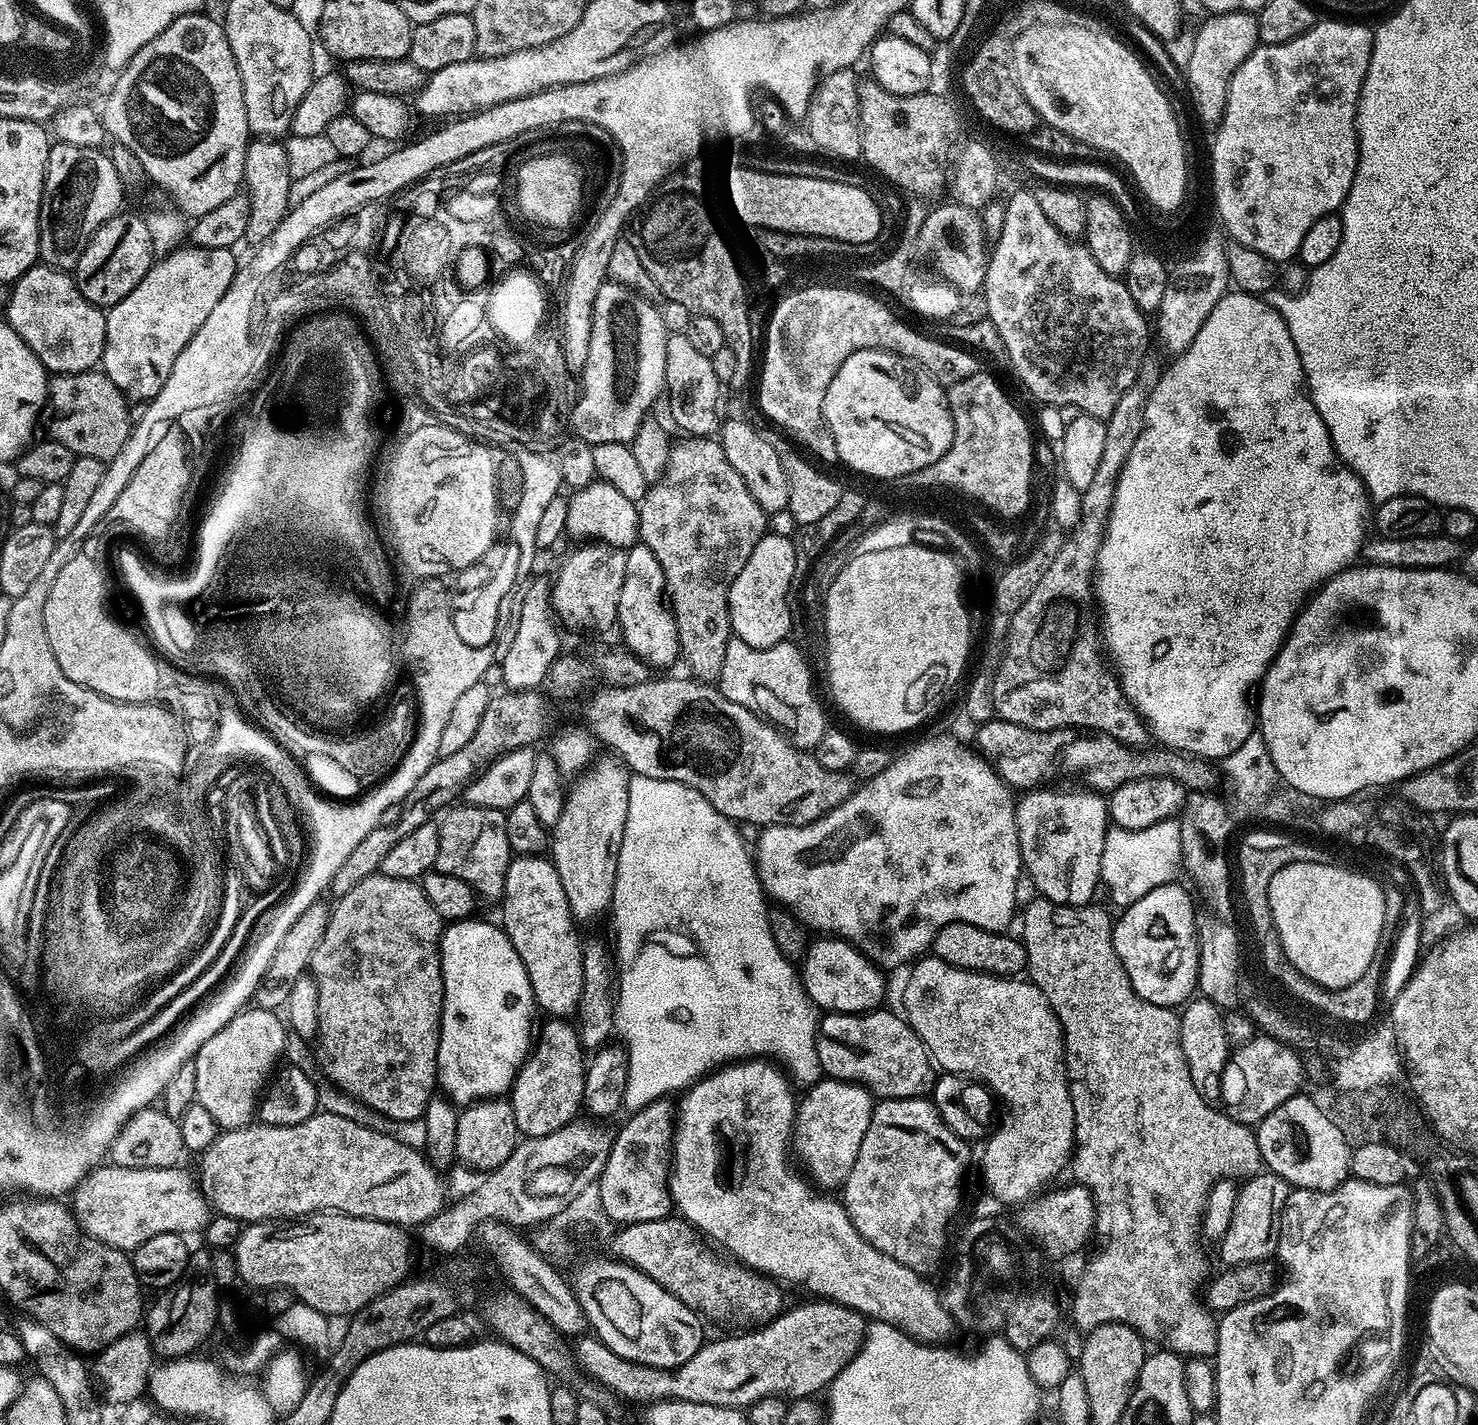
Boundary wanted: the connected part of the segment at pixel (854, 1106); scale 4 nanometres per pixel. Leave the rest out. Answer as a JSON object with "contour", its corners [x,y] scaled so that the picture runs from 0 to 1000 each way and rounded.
{"contour":[[[555,756],[546,764],[547,770],[539,775],[539,787],[535,790],[535,806],[544,816],[546,827],[553,834],[568,834],[581,813],[581,804],[589,790],[591,770],[583,761]]]}

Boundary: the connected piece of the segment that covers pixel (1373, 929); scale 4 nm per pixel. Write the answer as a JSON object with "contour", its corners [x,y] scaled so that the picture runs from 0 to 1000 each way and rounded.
{"contour":[[[876,604],[869,606],[859,616],[859,636],[863,656],[866,656],[865,665],[869,666],[869,672],[884,686],[895,693],[910,693],[924,684],[924,678],[927,678],[936,657],[938,644],[935,620],[925,611],[909,609],[908,607],[894,607],[893,605]]]}

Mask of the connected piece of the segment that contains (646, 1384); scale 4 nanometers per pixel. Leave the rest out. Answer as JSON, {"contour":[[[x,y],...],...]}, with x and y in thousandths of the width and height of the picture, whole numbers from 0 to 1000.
{"contour":[[[549,911],[548,914],[535,918],[531,919],[519,929],[495,936],[498,938],[478,941],[470,949],[470,952],[456,960],[437,959],[421,953],[403,938],[395,938],[390,941],[390,954],[407,972],[428,984],[442,985],[446,982],[460,982],[492,988],[506,988],[517,980],[527,979],[535,982],[550,980],[562,972],[566,965],[579,952],[585,944],[586,924],[571,915],[557,911]]]}

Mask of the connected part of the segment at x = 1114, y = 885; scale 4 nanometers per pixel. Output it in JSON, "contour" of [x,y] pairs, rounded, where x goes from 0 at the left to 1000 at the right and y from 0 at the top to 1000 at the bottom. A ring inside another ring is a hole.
{"contour":[[[795,575],[787,575],[775,582],[762,582],[750,580],[746,596],[744,617],[746,622],[750,622],[750,629],[760,639],[764,634],[770,633],[778,625],[787,620],[792,620],[796,617],[796,611],[800,609],[800,588],[798,580]]]}

